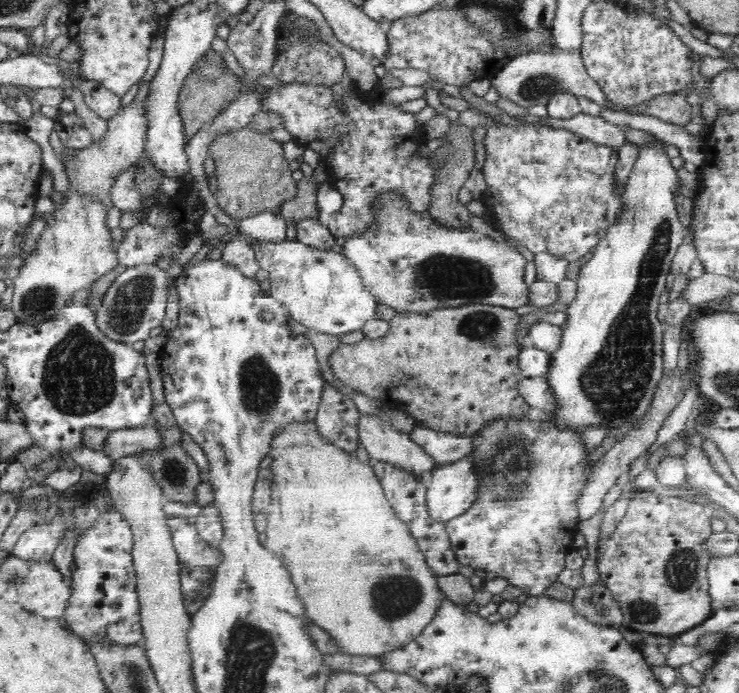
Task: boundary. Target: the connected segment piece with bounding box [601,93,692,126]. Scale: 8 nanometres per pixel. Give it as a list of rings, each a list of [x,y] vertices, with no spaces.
[[[678,93],[660,94],[648,103],[640,104],[636,107],[624,109],[622,105],[614,105],[612,101],[607,100],[607,104],[602,104],[602,109],[610,109],[615,111],[626,111],[630,114],[646,114],[660,119],[662,122],[670,122],[672,124],[680,124],[682,126],[691,122],[692,106],[687,102],[688,98]]]

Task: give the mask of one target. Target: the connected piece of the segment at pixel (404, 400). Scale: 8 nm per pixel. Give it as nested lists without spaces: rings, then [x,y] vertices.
[[[469,304],[456,308],[439,308],[425,313],[396,313],[391,320],[390,330],[378,339],[364,337],[356,344],[340,344],[329,358],[330,368],[334,373],[334,379],[339,380],[344,386],[350,386],[352,390],[366,394],[370,398],[376,398],[383,408],[402,409],[407,415],[413,416],[416,426],[430,428],[435,431],[448,432],[451,435],[462,435],[472,437],[474,432],[480,430],[488,420],[494,416],[524,416],[528,414],[531,406],[525,401],[525,398],[519,393],[518,385],[524,380],[524,374],[519,367],[519,352],[522,350],[514,342],[516,338],[516,328],[518,328],[520,316],[516,309],[499,307],[498,305]]]

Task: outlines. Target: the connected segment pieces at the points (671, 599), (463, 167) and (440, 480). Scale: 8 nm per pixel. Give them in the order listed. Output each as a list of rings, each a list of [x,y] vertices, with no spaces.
[[[640,490],[629,500],[622,520],[612,536],[598,544],[600,579],[620,604],[625,617],[624,627],[654,635],[679,635],[705,622],[714,612],[708,593],[708,553],[704,540],[712,534],[710,514],[700,502],[669,497],[654,491]]]
[[[462,121],[451,122],[446,136],[440,138],[444,144],[428,155],[429,165],[435,169],[434,181],[430,186],[429,213],[444,226],[468,229],[471,214],[459,199],[460,189],[468,180],[470,172],[475,168],[477,148],[480,142],[474,137],[474,129],[464,125]]]
[[[470,457],[434,469],[430,486],[426,488],[426,507],[430,517],[446,524],[460,516],[470,504],[474,504],[476,488],[478,477]]]

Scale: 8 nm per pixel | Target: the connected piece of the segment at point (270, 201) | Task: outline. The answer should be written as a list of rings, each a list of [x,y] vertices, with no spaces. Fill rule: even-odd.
[[[248,126],[218,138],[209,153],[216,165],[218,192],[214,197],[220,209],[237,221],[266,211],[280,215],[281,206],[298,194],[298,182],[292,178],[282,147],[271,137],[249,130]]]

